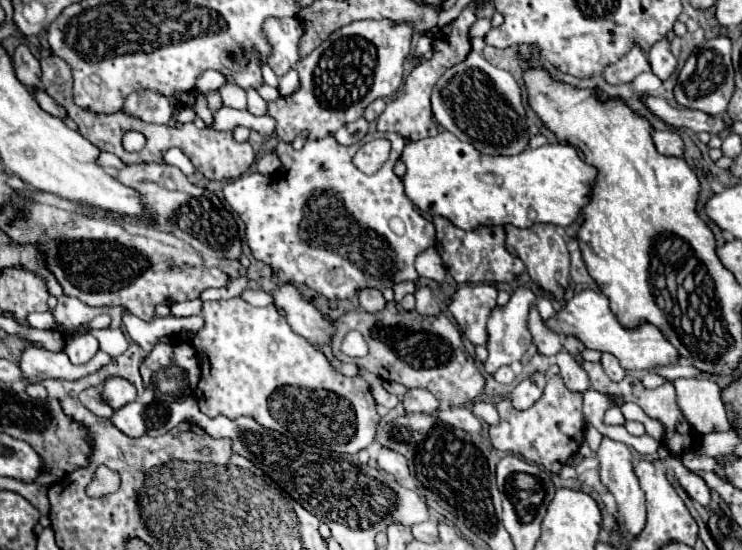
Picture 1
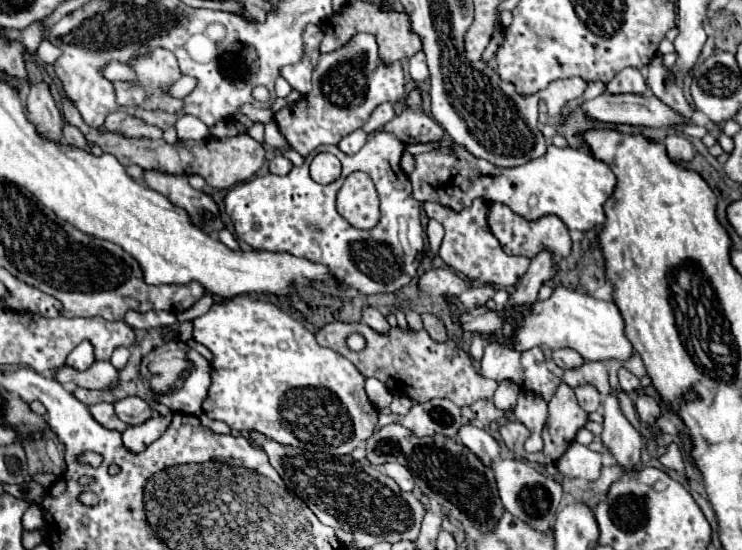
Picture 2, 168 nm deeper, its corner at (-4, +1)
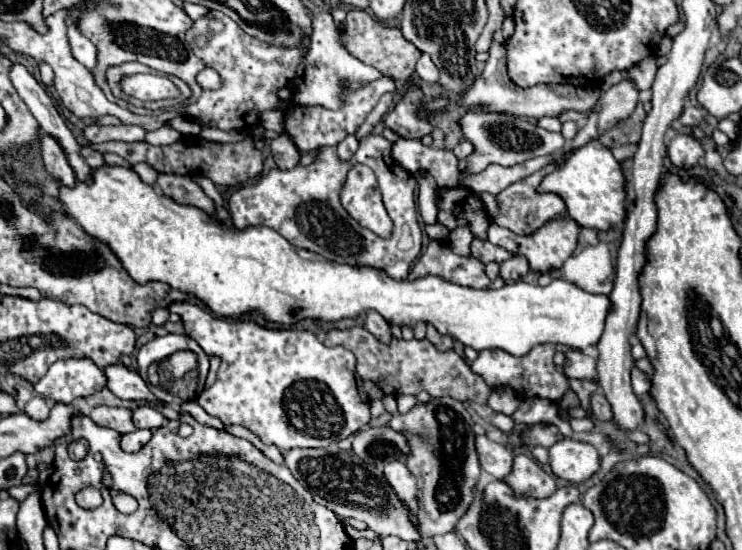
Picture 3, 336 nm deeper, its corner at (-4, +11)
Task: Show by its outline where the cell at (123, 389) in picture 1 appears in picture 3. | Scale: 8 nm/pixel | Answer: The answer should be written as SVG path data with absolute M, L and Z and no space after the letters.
M149 404L145 406L139 406L135 412L133 412L133 422L137 428L147 428L147 430L157 430L165 424L165 418Z

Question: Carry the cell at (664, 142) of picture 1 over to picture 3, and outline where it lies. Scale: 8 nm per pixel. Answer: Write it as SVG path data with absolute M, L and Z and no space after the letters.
M679 134L677 138L673 138L667 146L667 152L669 152L673 166L685 168L685 170L697 166L699 158L705 154L703 146L689 134Z

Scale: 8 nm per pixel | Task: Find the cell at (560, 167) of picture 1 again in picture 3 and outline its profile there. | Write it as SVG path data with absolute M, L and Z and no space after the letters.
M589 142L573 154L563 152L555 162L561 166L543 178L539 190L559 194L567 204L567 214L577 224L593 230L609 230L625 220L625 172L611 150Z

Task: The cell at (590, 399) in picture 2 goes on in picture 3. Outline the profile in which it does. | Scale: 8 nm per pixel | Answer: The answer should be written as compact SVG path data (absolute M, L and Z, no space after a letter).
M595 392L591 396L591 410L595 414L597 420L601 422L611 422L613 420L613 412L611 412L611 404L607 402L607 398L601 392Z

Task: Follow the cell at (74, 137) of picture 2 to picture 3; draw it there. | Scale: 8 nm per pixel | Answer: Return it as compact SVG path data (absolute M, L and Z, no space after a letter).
M83 148L83 158L87 160L87 164L93 168L93 170L97 170L97 168L103 168L105 166L105 160L103 160L103 156L97 152L97 150L93 150L93 148Z

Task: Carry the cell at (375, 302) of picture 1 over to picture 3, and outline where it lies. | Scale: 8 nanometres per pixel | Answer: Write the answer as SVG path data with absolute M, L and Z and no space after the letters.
M367 312L365 316L365 328L383 344L391 342L391 326L383 320L383 316L379 316L377 312Z

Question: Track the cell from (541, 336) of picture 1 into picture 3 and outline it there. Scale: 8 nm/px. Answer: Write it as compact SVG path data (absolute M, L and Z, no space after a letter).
M569 350L565 354L565 376L567 378L577 378L577 380L597 380L597 360L583 354L581 350Z

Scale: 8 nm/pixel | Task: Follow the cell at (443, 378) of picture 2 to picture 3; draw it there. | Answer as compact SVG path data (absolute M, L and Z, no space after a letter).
M353 326L349 330L331 330L327 332L325 346L343 346L351 350L357 358L357 372L363 380L371 380L383 394L403 396L403 394L419 394L429 392L431 398L449 396L459 402L477 402L487 404L489 394L493 392L481 376L475 376L469 364L451 352L439 352L429 340L393 340L391 346L379 344L375 336L371 336L365 328Z

